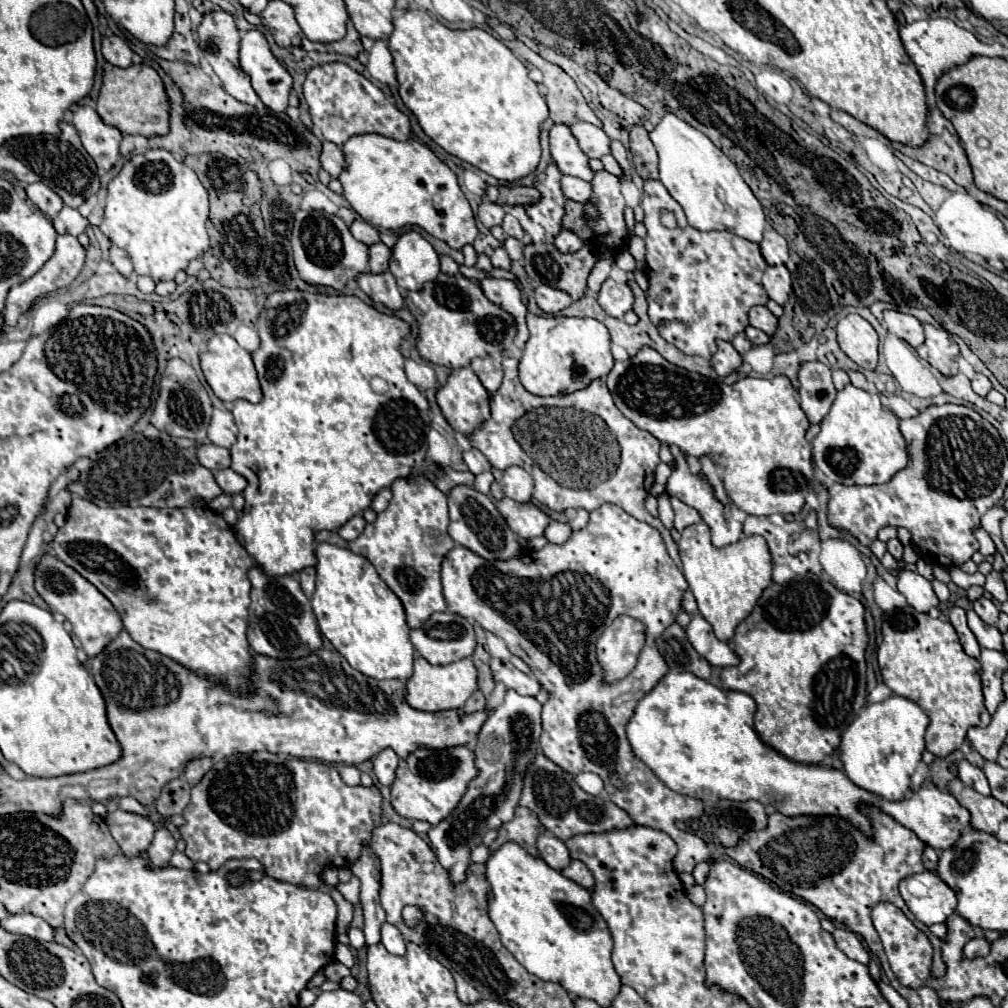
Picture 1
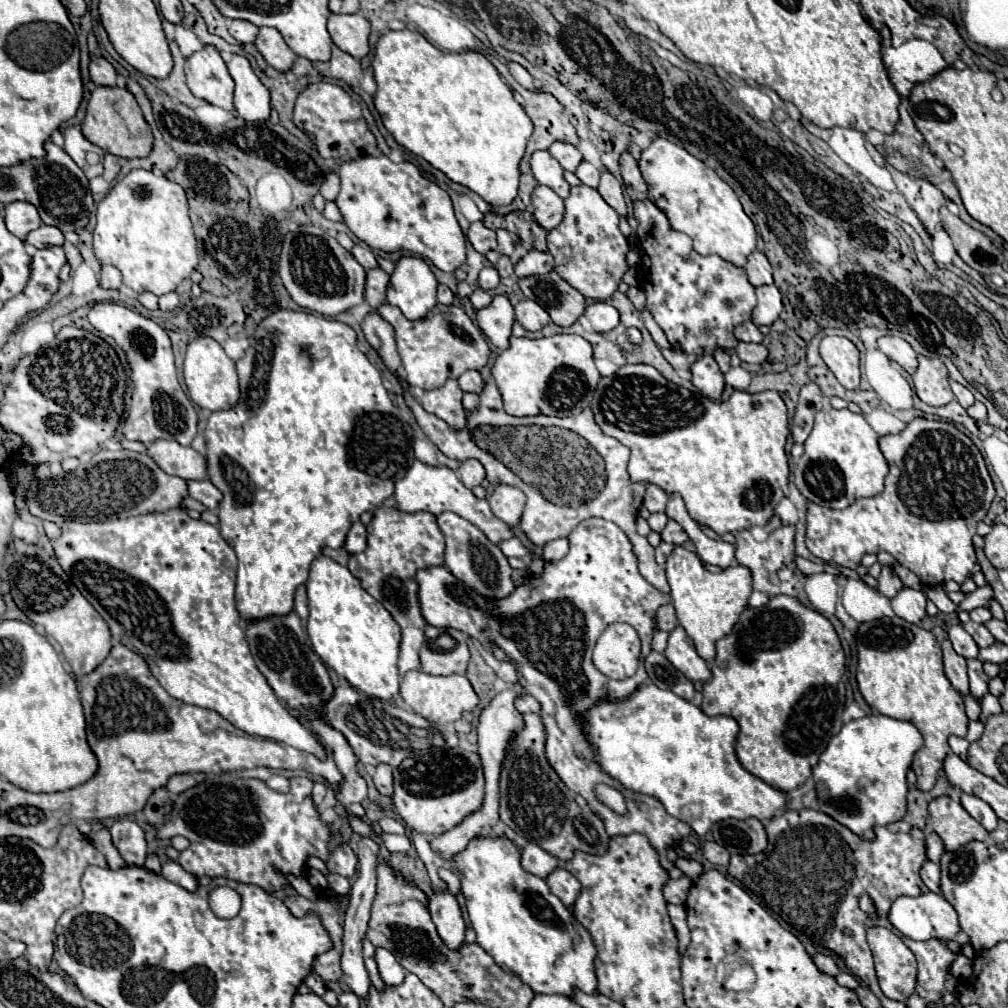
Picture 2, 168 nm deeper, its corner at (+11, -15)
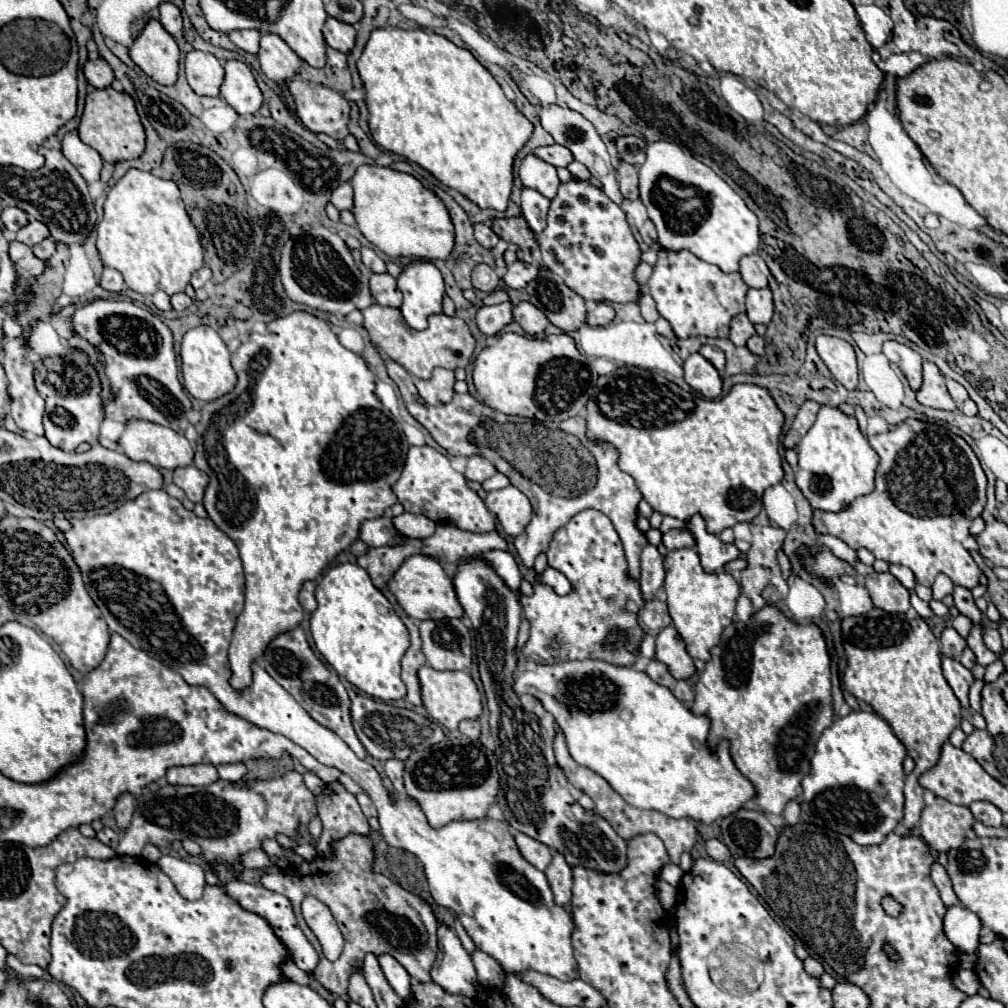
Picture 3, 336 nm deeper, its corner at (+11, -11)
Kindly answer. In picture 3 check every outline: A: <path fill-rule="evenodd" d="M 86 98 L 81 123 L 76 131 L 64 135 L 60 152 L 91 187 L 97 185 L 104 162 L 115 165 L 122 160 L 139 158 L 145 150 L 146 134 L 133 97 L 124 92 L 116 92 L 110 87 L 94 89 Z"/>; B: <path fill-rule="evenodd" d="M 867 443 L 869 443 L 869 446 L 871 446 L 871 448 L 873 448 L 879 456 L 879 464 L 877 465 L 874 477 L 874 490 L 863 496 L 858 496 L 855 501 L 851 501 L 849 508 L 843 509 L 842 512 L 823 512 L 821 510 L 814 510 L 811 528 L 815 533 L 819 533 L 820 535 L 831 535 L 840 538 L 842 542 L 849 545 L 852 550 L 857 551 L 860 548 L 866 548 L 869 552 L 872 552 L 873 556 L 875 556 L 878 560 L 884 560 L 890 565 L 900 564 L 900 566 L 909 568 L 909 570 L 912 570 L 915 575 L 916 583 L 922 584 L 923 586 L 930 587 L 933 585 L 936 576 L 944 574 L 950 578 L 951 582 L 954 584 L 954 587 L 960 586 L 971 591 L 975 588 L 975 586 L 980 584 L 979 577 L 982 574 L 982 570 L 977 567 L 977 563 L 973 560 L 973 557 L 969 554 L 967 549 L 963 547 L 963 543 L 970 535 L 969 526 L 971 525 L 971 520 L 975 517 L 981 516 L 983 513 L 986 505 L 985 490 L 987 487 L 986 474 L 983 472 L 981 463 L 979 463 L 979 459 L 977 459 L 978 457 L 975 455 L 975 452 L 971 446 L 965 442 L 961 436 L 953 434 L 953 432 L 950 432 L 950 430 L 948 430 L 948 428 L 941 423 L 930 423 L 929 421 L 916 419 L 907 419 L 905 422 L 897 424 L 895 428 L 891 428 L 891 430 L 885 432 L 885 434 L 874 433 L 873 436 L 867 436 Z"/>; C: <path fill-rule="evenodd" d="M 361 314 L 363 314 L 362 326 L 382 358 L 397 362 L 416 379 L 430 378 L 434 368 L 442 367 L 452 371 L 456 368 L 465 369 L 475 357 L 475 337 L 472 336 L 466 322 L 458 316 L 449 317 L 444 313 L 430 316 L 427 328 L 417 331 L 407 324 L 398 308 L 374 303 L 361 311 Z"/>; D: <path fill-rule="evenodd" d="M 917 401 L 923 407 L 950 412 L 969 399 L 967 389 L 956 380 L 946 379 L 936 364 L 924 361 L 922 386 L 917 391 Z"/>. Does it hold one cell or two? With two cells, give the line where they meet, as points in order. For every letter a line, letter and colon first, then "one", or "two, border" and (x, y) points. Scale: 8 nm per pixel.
A: two, border (76, 131), (77, 135), (90, 145), (104, 161)
B: one
C: one
D: two, border (946, 379), (946, 389), (958, 406)

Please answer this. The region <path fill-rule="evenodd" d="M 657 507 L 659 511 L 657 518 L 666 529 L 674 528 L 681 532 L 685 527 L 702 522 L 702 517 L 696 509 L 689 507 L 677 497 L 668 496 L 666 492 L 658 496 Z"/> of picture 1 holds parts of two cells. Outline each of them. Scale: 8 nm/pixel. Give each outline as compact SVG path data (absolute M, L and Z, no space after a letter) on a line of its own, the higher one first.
M662 493L657 498L657 507L659 514L657 516L666 529L673 529L673 521L675 518L675 513L673 507L671 506L670 496L668 494Z
M670 496L670 501L675 513L675 518L673 521L674 529L677 529L679 532L681 532L685 529L685 527L702 522L702 517L700 513L696 511L696 509L689 507L677 497Z

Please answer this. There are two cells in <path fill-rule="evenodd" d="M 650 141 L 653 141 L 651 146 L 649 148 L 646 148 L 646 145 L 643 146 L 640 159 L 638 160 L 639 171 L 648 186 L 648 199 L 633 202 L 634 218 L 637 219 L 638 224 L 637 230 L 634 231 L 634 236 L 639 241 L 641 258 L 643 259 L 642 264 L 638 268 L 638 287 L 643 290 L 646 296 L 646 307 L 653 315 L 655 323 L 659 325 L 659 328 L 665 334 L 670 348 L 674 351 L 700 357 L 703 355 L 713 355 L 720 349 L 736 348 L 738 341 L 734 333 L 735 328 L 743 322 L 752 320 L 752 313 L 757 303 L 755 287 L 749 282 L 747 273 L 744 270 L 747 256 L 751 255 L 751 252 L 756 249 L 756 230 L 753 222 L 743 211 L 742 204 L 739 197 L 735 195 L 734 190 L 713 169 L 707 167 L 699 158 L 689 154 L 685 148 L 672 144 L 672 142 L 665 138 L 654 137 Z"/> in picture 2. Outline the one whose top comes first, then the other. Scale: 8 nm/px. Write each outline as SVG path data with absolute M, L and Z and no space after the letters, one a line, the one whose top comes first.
M654 137L650 141L653 141L651 146L643 146L638 160L639 171L648 186L648 200L663 210L671 228L685 234L692 241L692 247L699 255L718 255L735 266L744 267L747 256L756 249L756 230L749 216L743 211L734 190L713 169L689 154L685 148L672 144L665 138Z
M651 200L634 201L633 211L638 224L634 236L639 241L643 259L638 268L638 287L643 290L646 307L665 334L670 348L695 357L713 355L720 349L736 348L738 341L734 333L735 328L743 322L752 320L757 303L755 287L749 282L744 267L735 266L718 255L699 255L692 247L692 241L685 234L671 228L663 210L657 208Z

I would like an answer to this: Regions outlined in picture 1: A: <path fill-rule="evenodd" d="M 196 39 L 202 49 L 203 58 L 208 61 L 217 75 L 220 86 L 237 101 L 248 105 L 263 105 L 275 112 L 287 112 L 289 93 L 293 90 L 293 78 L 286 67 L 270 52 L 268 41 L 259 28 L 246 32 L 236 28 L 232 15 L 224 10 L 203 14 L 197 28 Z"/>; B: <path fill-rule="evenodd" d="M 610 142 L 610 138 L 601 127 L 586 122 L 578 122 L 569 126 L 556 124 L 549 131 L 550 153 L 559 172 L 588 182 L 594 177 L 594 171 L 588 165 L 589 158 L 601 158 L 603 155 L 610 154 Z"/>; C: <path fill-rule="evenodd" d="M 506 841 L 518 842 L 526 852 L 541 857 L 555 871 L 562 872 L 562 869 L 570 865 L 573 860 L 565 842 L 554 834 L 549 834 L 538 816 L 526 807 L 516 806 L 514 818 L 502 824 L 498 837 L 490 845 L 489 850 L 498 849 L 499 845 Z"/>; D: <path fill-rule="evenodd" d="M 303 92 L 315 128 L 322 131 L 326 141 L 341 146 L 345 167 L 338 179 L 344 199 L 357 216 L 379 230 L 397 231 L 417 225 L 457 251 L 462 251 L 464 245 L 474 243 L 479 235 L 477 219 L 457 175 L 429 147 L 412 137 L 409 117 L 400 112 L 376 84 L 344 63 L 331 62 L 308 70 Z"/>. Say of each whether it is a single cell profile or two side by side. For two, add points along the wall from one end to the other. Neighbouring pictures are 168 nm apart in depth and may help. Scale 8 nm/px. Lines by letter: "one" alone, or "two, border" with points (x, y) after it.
A: two, border (241, 32), (238, 46), (239, 66), (249, 77), (251, 87), (258, 97), (260, 104)
B: two, border (569, 126), (568, 128), (578, 147), (588, 158)
C: two, border (546, 831), (536, 838), (536, 847), (539, 855)
D: two, border (412, 137), (401, 141), (370, 132), (352, 135), (341, 146)

